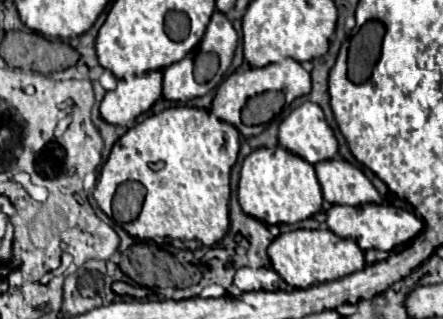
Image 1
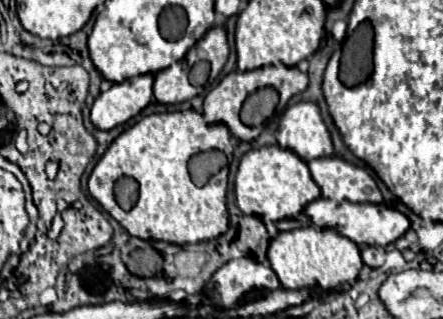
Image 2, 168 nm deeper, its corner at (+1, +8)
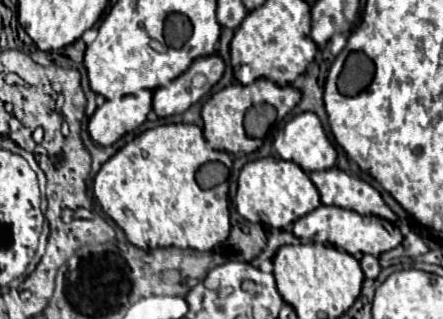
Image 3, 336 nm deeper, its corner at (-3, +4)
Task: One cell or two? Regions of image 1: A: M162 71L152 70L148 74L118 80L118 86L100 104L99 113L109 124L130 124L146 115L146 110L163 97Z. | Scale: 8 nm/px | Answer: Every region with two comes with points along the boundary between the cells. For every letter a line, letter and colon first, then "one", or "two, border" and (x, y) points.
A: one

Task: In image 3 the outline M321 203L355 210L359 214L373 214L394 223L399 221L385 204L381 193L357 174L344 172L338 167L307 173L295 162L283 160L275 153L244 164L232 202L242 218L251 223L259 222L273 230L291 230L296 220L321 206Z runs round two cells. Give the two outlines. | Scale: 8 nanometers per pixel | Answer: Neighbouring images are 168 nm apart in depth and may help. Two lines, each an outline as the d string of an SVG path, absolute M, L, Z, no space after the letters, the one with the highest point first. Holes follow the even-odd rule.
M272 153L266 158L244 164L232 204L235 205L238 214L251 223L259 222L273 230L291 230L296 220L321 206L321 196L305 170L295 162L283 160Z
M338 167L321 169L308 173L321 196L321 203L359 214L373 214L397 223L399 220L392 209L385 204L381 193L355 173L347 173Z

